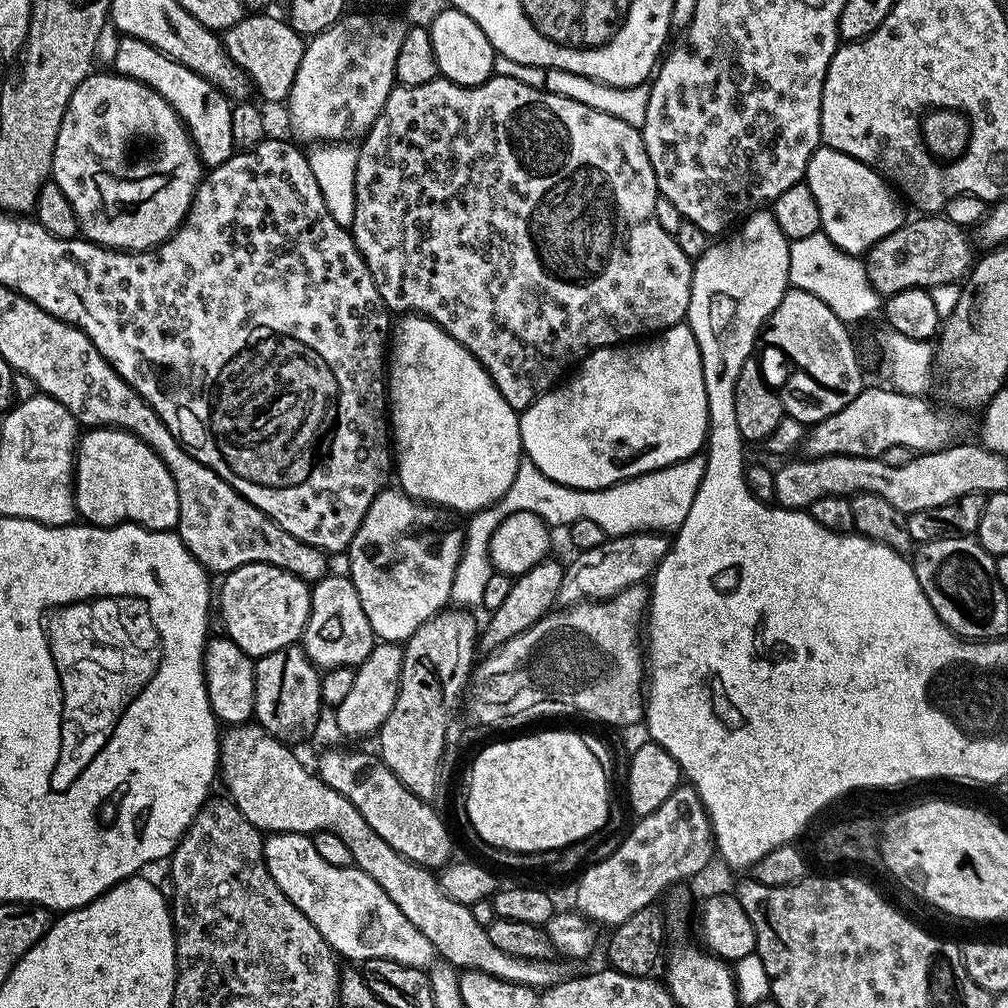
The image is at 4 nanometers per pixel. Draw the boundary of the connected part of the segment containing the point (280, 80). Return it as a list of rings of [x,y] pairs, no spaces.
[[[268,14],[245,15],[242,22],[223,33],[222,39],[232,61],[248,75],[255,91],[268,100],[284,102],[292,93],[294,78],[302,66],[306,40],[288,25],[287,19],[264,15]]]

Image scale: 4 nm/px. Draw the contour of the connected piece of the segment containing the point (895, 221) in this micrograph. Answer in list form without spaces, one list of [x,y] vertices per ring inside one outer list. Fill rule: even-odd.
[[[827,146],[817,148],[808,163],[806,183],[814,194],[814,202],[818,202],[822,231],[834,246],[848,255],[863,257],[878,241],[886,238],[886,234],[894,234],[894,230],[906,222],[905,205],[893,185],[876,169],[845,152]]]

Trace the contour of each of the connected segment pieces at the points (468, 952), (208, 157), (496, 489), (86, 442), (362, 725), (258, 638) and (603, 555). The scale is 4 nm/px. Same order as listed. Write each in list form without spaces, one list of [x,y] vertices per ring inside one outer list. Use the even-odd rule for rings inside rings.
[[[255,722],[238,724],[225,732],[228,733],[225,736],[223,733],[220,740],[219,775],[222,780],[224,776],[227,795],[236,809],[261,833],[338,834],[338,838],[350,846],[353,865],[370,874],[370,878],[390,894],[390,902],[394,902],[394,906],[398,906],[398,910],[402,910],[402,914],[406,914],[406,918],[410,918],[410,922],[430,938],[439,959],[457,970],[485,972],[494,978],[537,990],[553,988],[565,979],[564,968],[555,964],[555,959],[514,958],[512,954],[506,954],[506,950],[498,950],[498,946],[490,942],[487,927],[475,920],[469,905],[448,896],[429,869],[410,862],[398,854],[394,846],[386,846],[386,842],[370,830],[366,818],[354,810],[354,802],[342,798],[338,790],[330,790],[315,771],[308,772],[307,766],[288,749],[291,747],[285,741],[277,740]]]
[[[124,38],[121,41],[116,48],[116,57],[113,58],[111,67],[119,75],[142,82],[147,88],[154,89],[159,96],[166,98],[166,102],[170,102],[170,106],[179,114],[184,127],[188,129],[201,161],[209,169],[222,166],[222,162],[226,162],[237,151],[234,130],[230,128],[233,101],[215,88],[205,76],[182,66],[154,46],[135,38]]]
[[[404,314],[395,321],[394,335],[390,340],[390,355],[386,360],[386,391],[390,405],[390,436],[394,441],[394,476],[400,479],[399,487],[407,496],[414,500],[419,500],[425,504],[439,506],[441,509],[449,510],[453,508],[456,512],[471,514],[480,512],[483,508],[489,508],[491,504],[501,500],[510,490],[510,482],[514,482],[514,474],[518,474],[518,466],[522,459],[522,449],[520,447],[520,417],[517,412],[508,405],[506,398],[498,390],[496,383],[492,381],[492,375],[480,365],[478,358],[466,350],[442,326],[438,326],[426,316],[419,314]]]
[[[92,428],[79,437],[74,457],[74,508],[80,511],[79,519],[98,528],[113,528],[116,524],[141,524],[143,528],[167,532],[175,529],[180,522],[180,499],[178,498],[178,486],[174,482],[172,472],[162,462],[162,458],[146,442],[142,442],[134,434],[123,432],[120,428]]]
[[[380,642],[371,654],[355,669],[354,686],[341,704],[335,705],[336,728],[344,736],[368,736],[379,733],[386,722],[400,689],[400,675],[404,662],[404,649],[396,642]]]
[[[247,563],[221,580],[216,602],[218,608],[220,604],[223,629],[252,659],[260,659],[301,639],[312,609],[311,587],[307,581],[270,563]]]
[[[635,532],[634,534],[605,539],[602,546],[594,546],[594,550],[579,553],[575,557],[577,560],[572,565],[569,563],[565,567],[562,586],[560,587],[559,603],[564,606],[571,606],[597,600],[608,600],[630,586],[644,584],[655,572],[656,567],[664,561],[664,555],[668,553],[669,547],[669,537],[663,532]]]

